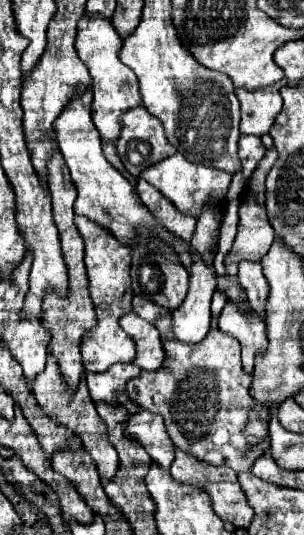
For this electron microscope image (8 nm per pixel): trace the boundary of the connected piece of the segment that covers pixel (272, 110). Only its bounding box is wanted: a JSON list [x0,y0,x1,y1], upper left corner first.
[236,83,280,135]

